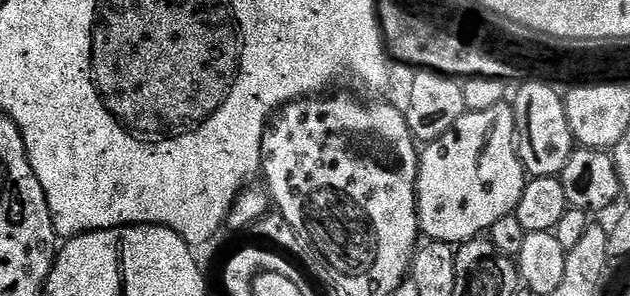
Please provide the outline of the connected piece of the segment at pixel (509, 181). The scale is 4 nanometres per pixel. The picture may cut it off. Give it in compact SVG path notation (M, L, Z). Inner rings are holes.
M505 101L470 110L444 136L421 147L418 160L421 233L429 241L451 244L485 235L496 220L515 213L527 181L528 166L520 153L513 105Z

